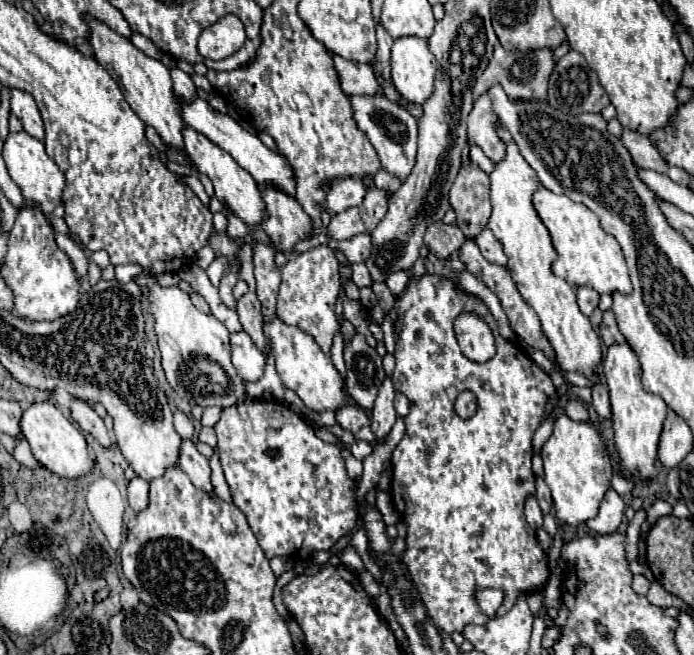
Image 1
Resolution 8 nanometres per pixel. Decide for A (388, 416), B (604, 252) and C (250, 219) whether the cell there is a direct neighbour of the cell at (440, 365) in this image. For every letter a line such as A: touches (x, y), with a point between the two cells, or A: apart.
A: touches (393, 385)
B: apart
C: apart

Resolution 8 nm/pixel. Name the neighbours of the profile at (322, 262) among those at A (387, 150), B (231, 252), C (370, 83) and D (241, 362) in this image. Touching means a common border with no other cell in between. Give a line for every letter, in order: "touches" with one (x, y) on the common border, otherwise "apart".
A: apart
B: apart
C: apart
D: apart

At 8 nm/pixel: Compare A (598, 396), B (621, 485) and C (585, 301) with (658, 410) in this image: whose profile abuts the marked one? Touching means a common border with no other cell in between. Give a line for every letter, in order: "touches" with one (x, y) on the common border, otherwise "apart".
A: touches (609, 398)
B: touches (627, 475)
C: apart

